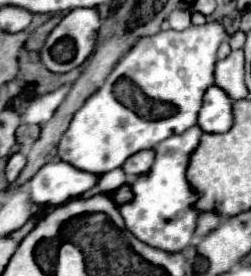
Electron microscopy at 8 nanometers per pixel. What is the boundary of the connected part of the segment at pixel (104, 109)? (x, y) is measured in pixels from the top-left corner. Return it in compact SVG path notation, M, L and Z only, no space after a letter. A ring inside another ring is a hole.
M216 21L192 25L184 31L170 29L140 37L112 69L106 83L74 113L58 145L58 157L76 169L104 175L122 167L130 155L152 149L160 141L196 125L202 95L214 83L216 49L226 37L226 29ZM120 81L132 81L136 89L124 93L118 89Z

